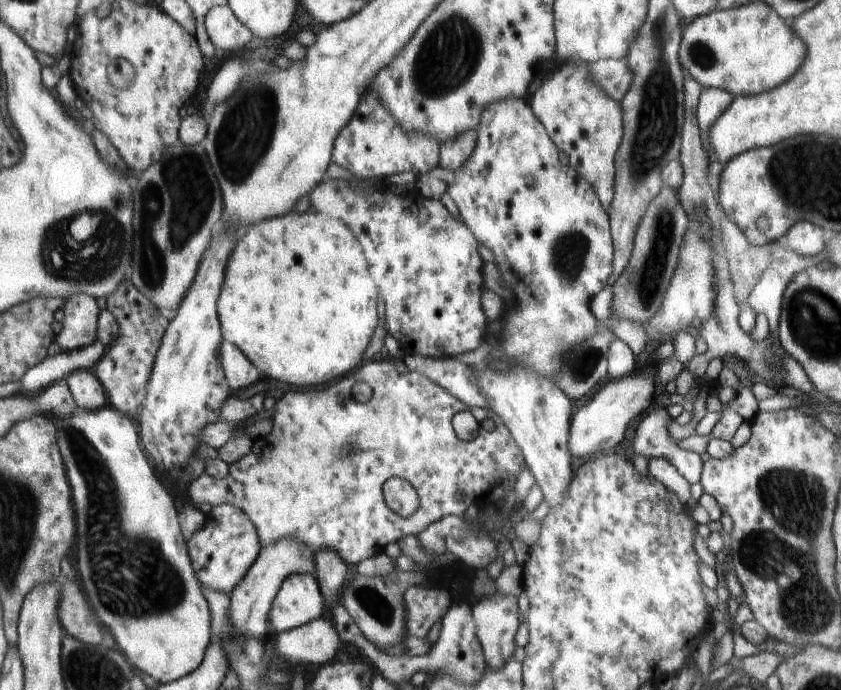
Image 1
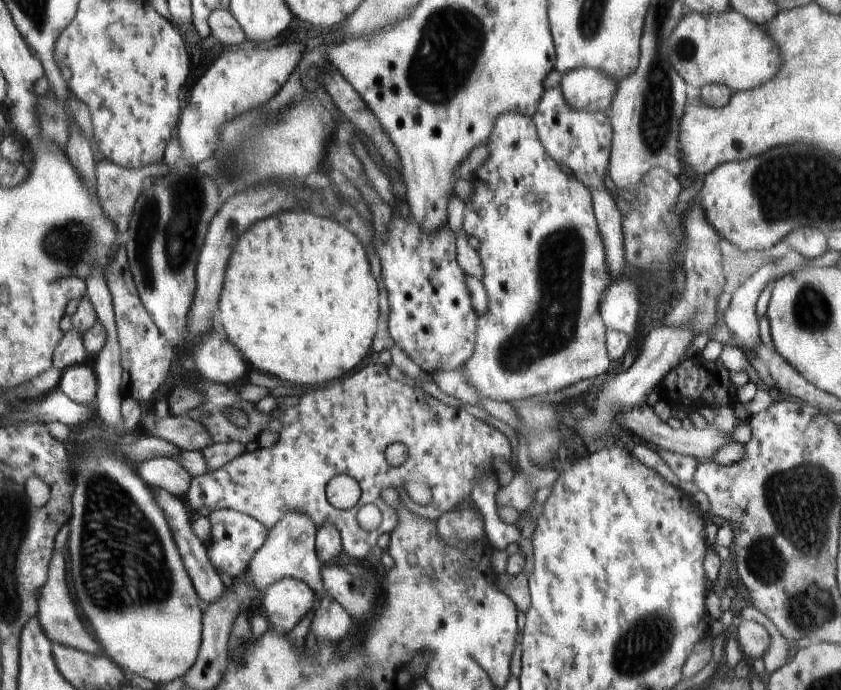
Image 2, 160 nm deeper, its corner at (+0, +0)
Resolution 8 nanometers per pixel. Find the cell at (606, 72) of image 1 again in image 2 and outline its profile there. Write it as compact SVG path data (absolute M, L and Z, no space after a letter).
M583 68L563 74L562 88L566 100L577 111L608 112L617 84L603 72Z

